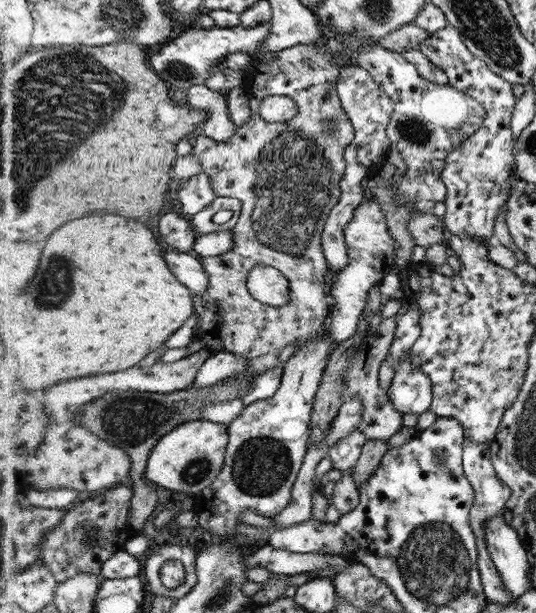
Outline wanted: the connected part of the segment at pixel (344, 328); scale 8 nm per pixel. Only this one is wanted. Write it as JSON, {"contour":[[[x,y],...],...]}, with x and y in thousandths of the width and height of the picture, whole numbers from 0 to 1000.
{"contour":[[[688,316],[688,323],[685,325],[685,330],[677,331],[674,338],[662,344],[659,361],[646,370],[644,374],[644,383],[646,383],[646,401],[651,408],[651,427],[647,427],[647,432],[640,436],[638,440],[632,442],[621,442],[631,444],[631,447],[623,449],[621,455],[621,468],[619,471],[619,481],[625,485],[625,499],[621,501],[621,507],[616,507],[616,520],[618,520],[618,551],[623,555],[623,566],[629,568],[634,560],[646,558],[647,553],[659,550],[662,543],[668,540],[670,527],[674,527],[674,514],[679,511],[685,498],[685,488],[688,486],[690,475],[696,471],[696,468],[707,465],[707,462],[713,458],[715,452],[724,445],[729,434],[737,432],[737,392],[731,390],[729,383],[724,378],[724,370],[720,367],[720,352],[711,344],[711,334],[701,328],[700,320],[694,316]]]}

